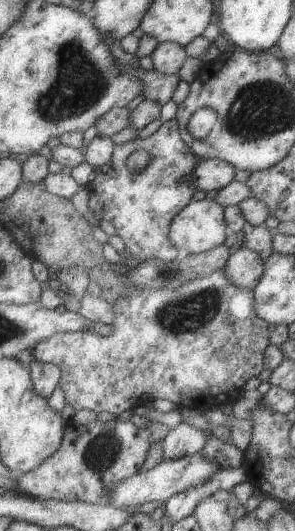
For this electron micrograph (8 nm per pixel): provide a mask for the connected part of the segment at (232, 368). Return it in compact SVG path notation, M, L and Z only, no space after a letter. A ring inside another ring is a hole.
M224 269L215 271L213 274L208 274L207 276L198 276L196 280L190 280L175 290L168 290L166 287L160 287L157 290L150 288L132 289L126 296L114 297L112 304L115 320L112 324L114 330L110 335L101 336L91 331L58 332L49 338L39 341L34 347L33 354L36 360L39 362L50 362L61 369L59 386L65 393L66 403L76 410L92 410L98 414L100 412L109 412L118 416L124 410L133 409L134 405L140 405L140 401L151 399L153 402L165 400L168 404L179 409L189 407L191 409L197 409L200 412L205 412L214 406L221 405L224 407L230 405L235 399L241 396L241 393L246 389L246 383L248 383L249 379L251 377L257 377L265 368L263 357L265 349L271 344L269 340L271 325L256 315L254 292L236 287L226 277Z

